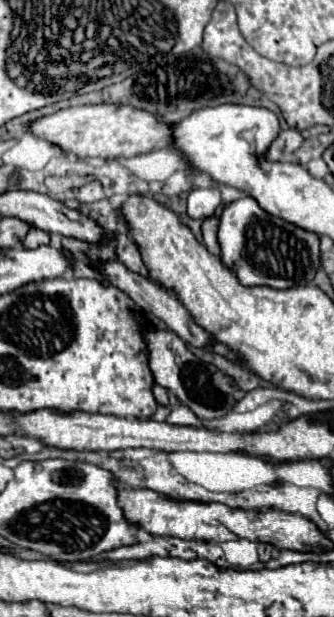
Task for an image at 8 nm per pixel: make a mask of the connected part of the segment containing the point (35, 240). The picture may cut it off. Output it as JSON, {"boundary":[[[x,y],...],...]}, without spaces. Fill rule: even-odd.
{"boundary":[[[31,228],[23,240],[26,249],[35,249],[40,245],[47,245],[51,240],[51,234],[40,231],[37,228]]]}

